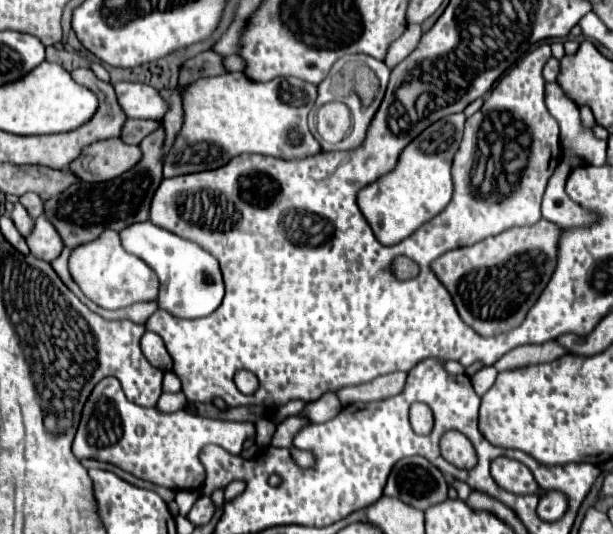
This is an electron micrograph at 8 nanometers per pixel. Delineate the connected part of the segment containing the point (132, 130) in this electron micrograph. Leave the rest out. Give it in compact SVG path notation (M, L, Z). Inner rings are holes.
M128 118L124 122L124 130L120 134L122 142L126 144L140 144L144 136L148 136L150 132L156 130L156 122L154 120L134 120L134 118Z

